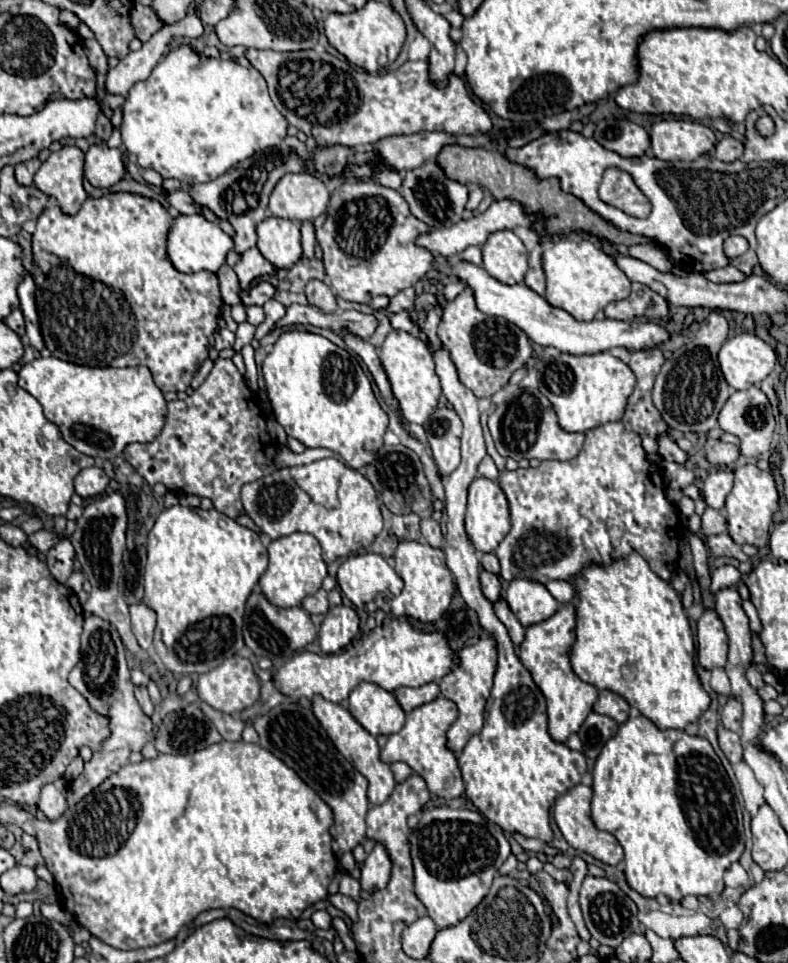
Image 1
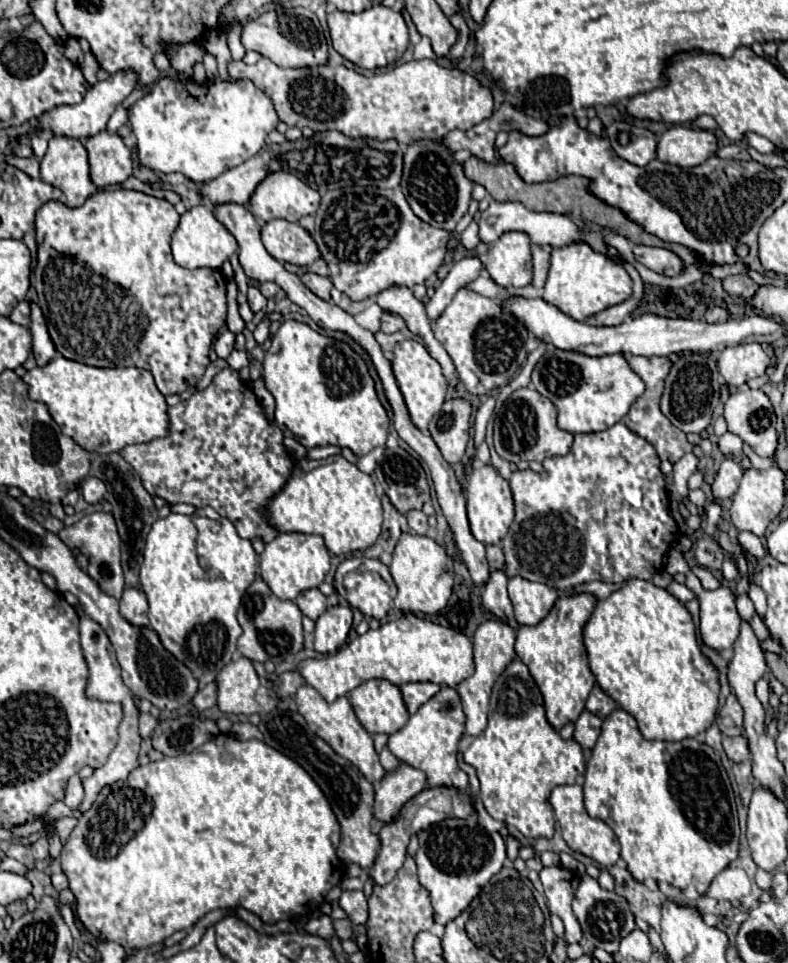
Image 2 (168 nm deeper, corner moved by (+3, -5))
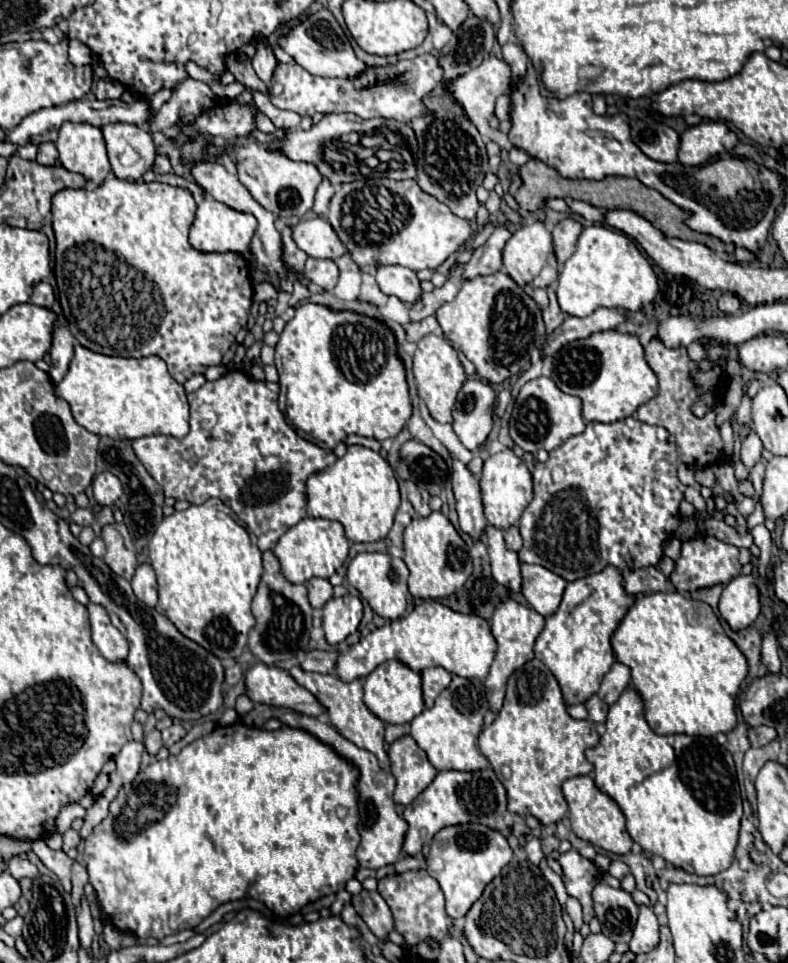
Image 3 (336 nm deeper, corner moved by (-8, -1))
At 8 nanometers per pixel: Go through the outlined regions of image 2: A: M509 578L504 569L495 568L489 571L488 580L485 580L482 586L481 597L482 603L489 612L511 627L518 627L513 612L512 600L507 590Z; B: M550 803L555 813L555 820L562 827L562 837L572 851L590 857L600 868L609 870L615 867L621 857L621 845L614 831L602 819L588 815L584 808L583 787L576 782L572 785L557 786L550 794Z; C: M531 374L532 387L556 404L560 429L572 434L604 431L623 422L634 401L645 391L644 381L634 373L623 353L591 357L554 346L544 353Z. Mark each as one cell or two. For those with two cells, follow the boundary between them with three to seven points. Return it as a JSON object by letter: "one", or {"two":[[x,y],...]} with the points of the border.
{"A":"one","B":"one","C":"one"}

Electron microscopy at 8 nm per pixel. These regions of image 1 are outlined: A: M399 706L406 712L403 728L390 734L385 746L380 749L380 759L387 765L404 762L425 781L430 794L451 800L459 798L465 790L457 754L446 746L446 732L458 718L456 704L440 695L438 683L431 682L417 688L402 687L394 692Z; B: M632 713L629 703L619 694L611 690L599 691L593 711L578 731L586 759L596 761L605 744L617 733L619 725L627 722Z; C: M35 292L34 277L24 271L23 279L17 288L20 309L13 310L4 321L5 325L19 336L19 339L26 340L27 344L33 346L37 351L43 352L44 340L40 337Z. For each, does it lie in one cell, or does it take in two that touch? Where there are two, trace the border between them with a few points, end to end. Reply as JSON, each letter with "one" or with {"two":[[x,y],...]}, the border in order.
{"A":{"two":[[440,695],[431,701],[414,707],[406,713]]},"B":{"two":[[593,711],[611,717],[619,724]]},"C":{"two":[[20,308],[25,327],[25,339]]}}

